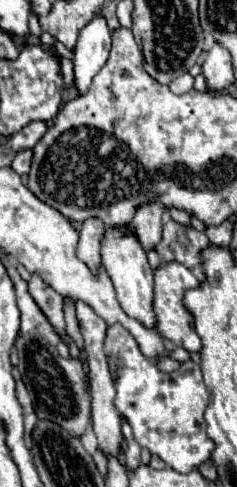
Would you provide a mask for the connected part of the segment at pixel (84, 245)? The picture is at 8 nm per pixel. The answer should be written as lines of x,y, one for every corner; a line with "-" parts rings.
87,218
79,230
77,256
91,268
93,274
99,274
103,264
101,260
101,238
105,234
105,224
99,218

